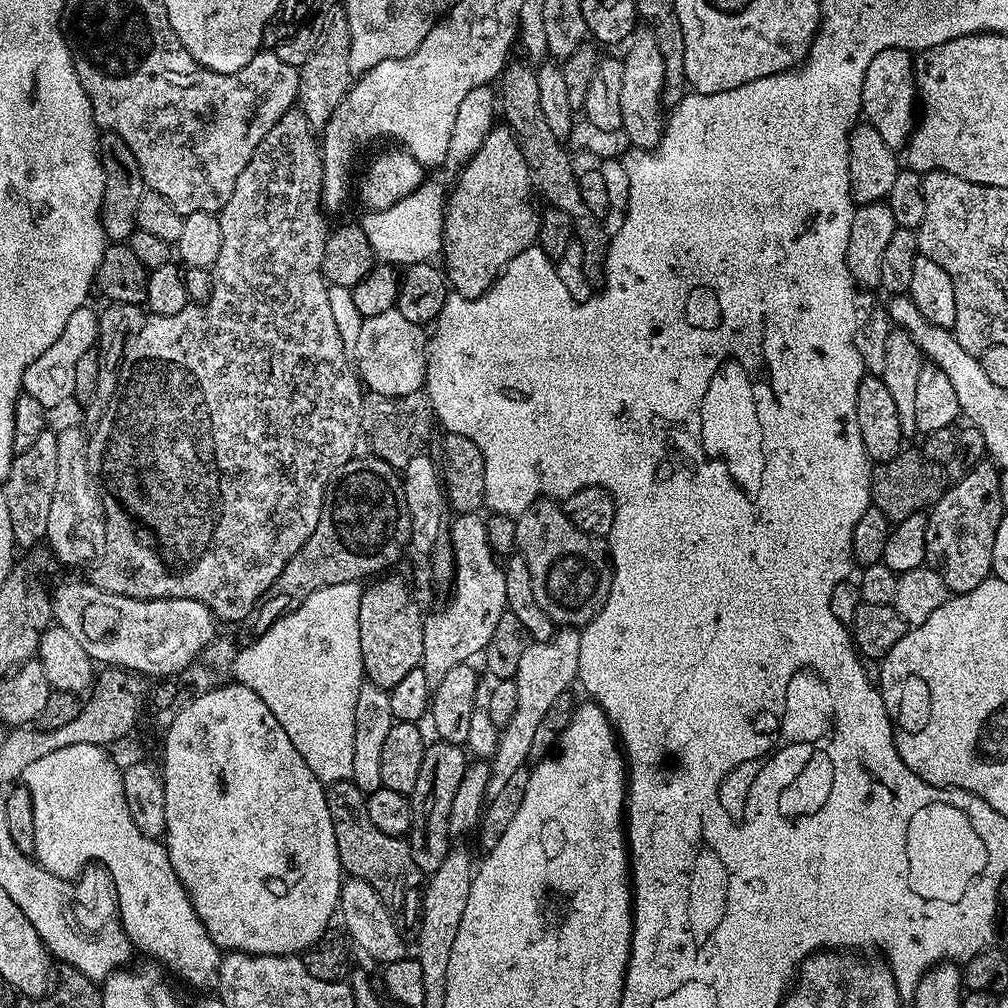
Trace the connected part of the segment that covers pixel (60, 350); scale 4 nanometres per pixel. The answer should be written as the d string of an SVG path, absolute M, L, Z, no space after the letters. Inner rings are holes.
M85 306L74 310L70 314L70 319L66 321L66 330L58 334L58 342L42 354L24 371L23 391L29 396L38 398L38 402L45 410L52 410L59 404L71 401L74 397L74 373L78 370L78 361L82 359L82 354L93 351L97 347L100 338L100 317L97 309L92 306Z

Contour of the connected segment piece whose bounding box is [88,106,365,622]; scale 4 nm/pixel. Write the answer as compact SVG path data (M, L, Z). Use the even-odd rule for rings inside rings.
M293 106L286 114L282 114L282 118L278 118L278 122L274 126L270 126L270 134L266 134L266 138L262 138L262 142L258 142L258 150L254 150L250 162L246 162L246 170L242 170L242 174L238 174L238 182L234 186L234 194L230 194L230 202L226 202L226 206L218 213L222 226L222 250L218 250L218 258L210 269L212 292L209 294L208 300L204 303L189 302L182 310L178 310L178 314L170 314L169 316L149 315L145 319L142 330L138 330L138 334L128 341L128 349L124 351L124 361L120 363L120 377L116 383L114 398L108 403L102 418L91 429L88 437L88 469L92 475L92 482L97 486L105 484L108 487L113 502L124 511L124 524L128 527L124 532L124 545L121 548L114 549L113 552L106 553L105 556L103 553L99 557L98 564L101 564L101 568L97 570L96 576L94 576L95 583L114 594L133 596L139 600L163 600L165 596L190 598L208 605L217 621L236 620L236 622L243 622L246 614L250 614L254 605L264 597L266 590L270 590L270 586L276 581L278 574L282 574L286 562L290 562L290 558L294 558L298 554L303 544L310 538L310 534L314 533L314 528L318 525L319 515L322 514L324 492L327 490L328 484L339 468L357 455L356 439L361 439L362 436L360 407L364 401L365 393L362 391L362 381L353 361L350 359L349 349L348 352L344 349L344 336L340 333L340 324L336 321L335 310L332 309L331 294L333 295L333 293L330 291L330 285L324 279L322 271L330 224L324 221L325 213L322 211L322 166L324 165L324 157L317 137L315 140L312 135L314 135L312 123L308 121L306 114L296 106Z

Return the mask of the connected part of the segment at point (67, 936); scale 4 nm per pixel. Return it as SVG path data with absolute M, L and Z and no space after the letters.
M91 864L80 873L76 883L78 900L72 910L64 914L59 900L48 892L40 896L40 904L44 904L40 916L44 916L44 920L28 921L57 961L65 960L67 967L77 968L91 980L103 982L111 972L123 969L131 961L128 959L134 955L134 947L116 917L115 889L109 873L100 865Z

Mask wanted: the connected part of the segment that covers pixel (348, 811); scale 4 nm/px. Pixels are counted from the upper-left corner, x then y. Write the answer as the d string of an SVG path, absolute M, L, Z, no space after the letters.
M351 780L327 785L326 806L330 806L330 822L334 822L334 842L338 842L340 866L349 877L370 882L388 911L401 925L407 926L421 911L422 885L426 876L418 870L418 862L414 862L407 839L382 834L382 830L370 822L370 814L366 814L367 801L366 793Z

